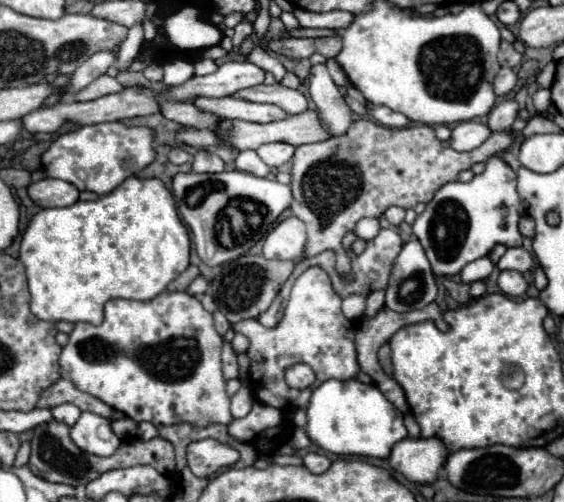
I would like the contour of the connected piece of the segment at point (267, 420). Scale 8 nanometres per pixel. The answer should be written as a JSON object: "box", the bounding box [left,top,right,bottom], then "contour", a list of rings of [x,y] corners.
{"box":[227,401,283,443],"contour":[[[255,401],[253,409],[251,409],[251,413],[249,413],[247,417],[233,419],[227,427],[229,427],[231,437],[235,437],[237,441],[251,443],[251,441],[257,439],[265,429],[277,427],[277,425],[281,423],[281,419],[283,419],[283,413],[281,413],[279,409]]]}

